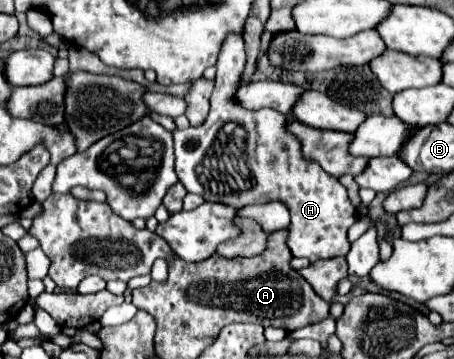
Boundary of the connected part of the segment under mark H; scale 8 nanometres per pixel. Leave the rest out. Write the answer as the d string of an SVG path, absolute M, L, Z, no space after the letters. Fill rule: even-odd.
M228 34L228 38L222 42L222 48L220 48L220 58L216 62L216 88L214 88L214 94L212 94L212 108L210 108L210 114L208 118L200 124L200 126L190 126L186 130L174 130L174 146L176 146L176 174L180 178L180 182L186 186L188 192L192 194L200 194L206 202L226 202L226 206L236 206L236 208L242 208L242 206L250 206L250 204L266 204L266 202L282 202L288 210L290 210L290 224L288 224L288 248L292 252L292 256L302 256L302 258L308 258L310 262L318 262L318 260L328 260L328 258L336 258L336 256L346 256L348 250L350 250L350 242L348 242L348 228L356 222L358 218L358 210L352 206L350 198L348 198L348 192L346 188L338 182L338 178L332 178L328 172L322 170L322 166L318 162L312 162L310 158L306 158L300 150L300 140L294 136L294 134L288 134L288 116L286 114L280 114L276 110L270 110L270 108L264 108L264 110L258 110L258 112L250 112L250 110L244 110L240 106L234 106L232 104L232 88L238 88L238 82L240 82L240 76L242 76L242 68L244 68L244 42L242 42L242 34Z

